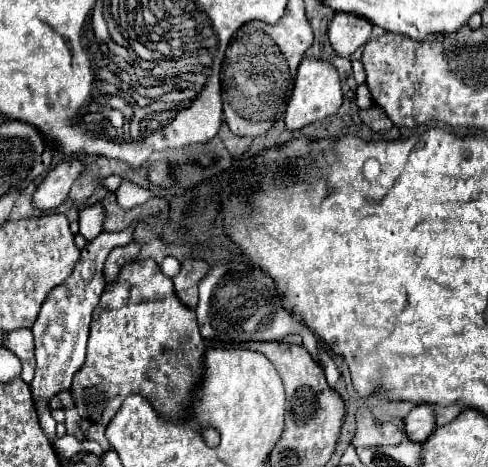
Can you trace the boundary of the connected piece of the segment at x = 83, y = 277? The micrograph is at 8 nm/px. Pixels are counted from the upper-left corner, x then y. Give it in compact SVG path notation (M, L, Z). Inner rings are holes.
M125 227L119 233L107 233L101 231L93 241L87 243L87 247L81 251L81 259L73 271L73 275L59 287L55 287L41 311L39 317L33 325L33 335L35 335L35 359L37 359L37 371L35 371L35 379L31 381L31 395L33 395L33 403L35 403L35 411L39 417L39 425L45 433L45 437L49 439L49 443L55 441L55 421L51 417L51 407L49 407L49 399L53 395L57 395L61 389L69 389L73 375L77 373L77 369L81 369L83 361L85 361L85 345L87 345L87 337L89 337L89 323L91 323L91 313L99 303L99 297L103 293L103 263L107 253L117 247L117 245L127 245L133 237L133 227Z

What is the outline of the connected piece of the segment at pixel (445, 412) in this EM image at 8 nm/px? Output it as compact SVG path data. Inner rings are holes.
M451 403L447 407L437 407L437 423L445 425L445 423L453 421L461 411L463 411L463 407L459 403Z

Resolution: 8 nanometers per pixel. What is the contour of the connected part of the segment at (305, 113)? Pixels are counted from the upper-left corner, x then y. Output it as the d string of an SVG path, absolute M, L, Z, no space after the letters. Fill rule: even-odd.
M303 59L297 77L295 77L295 87L291 91L287 111L285 111L285 125L291 131L303 129L309 123L315 123L319 119L325 119L333 115L341 107L341 85L339 85L339 75L335 67L319 61L319 59Z

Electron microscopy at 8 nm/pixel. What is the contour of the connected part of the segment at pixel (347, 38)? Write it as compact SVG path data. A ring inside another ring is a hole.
M335 13L329 25L329 41L341 57L349 57L353 51L369 41L373 23L353 13Z

